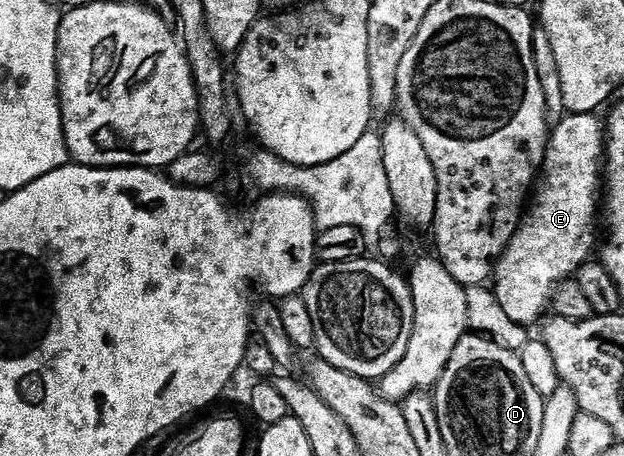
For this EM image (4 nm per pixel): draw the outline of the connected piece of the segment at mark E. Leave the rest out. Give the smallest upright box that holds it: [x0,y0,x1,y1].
[495,112,605,327]

